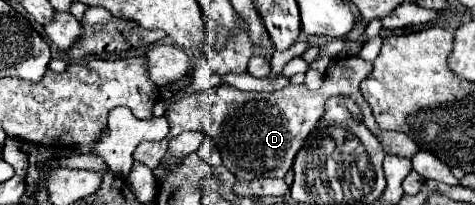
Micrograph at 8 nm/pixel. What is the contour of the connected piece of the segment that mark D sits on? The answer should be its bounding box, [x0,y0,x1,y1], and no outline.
[133,57,419,179]

